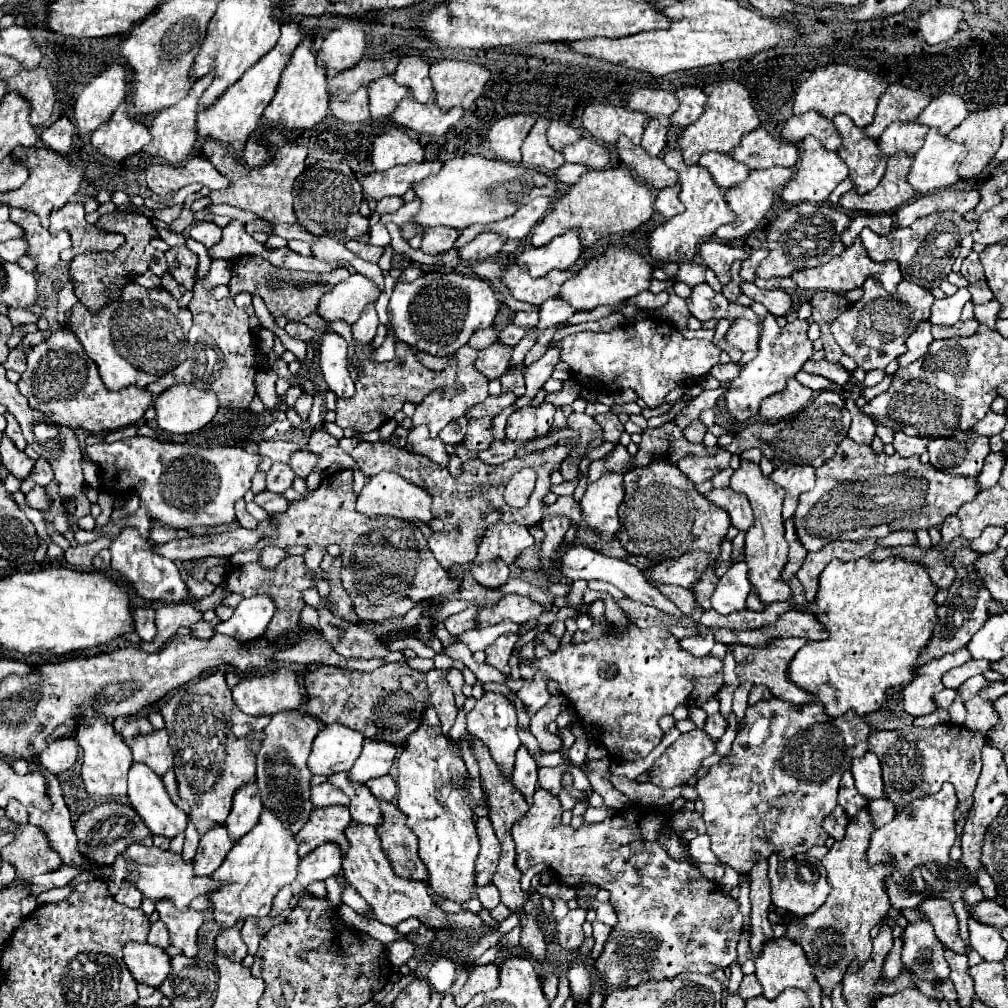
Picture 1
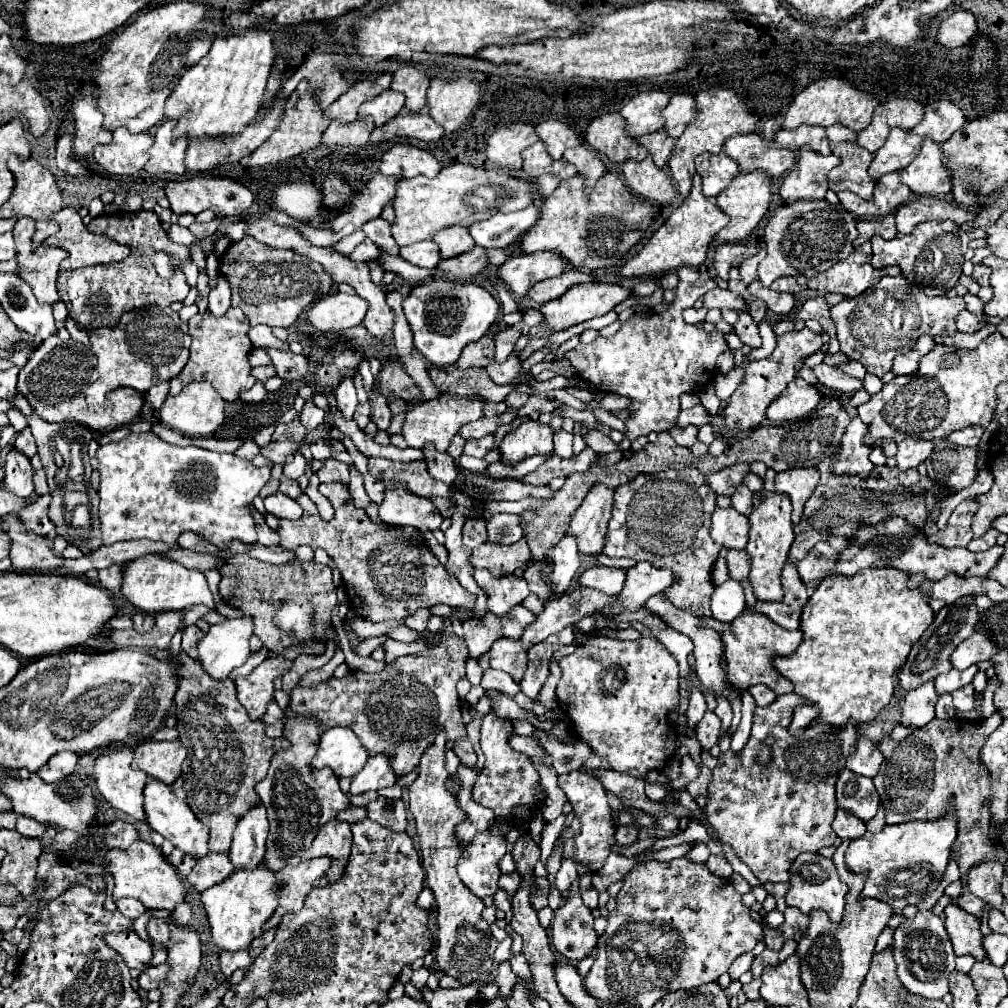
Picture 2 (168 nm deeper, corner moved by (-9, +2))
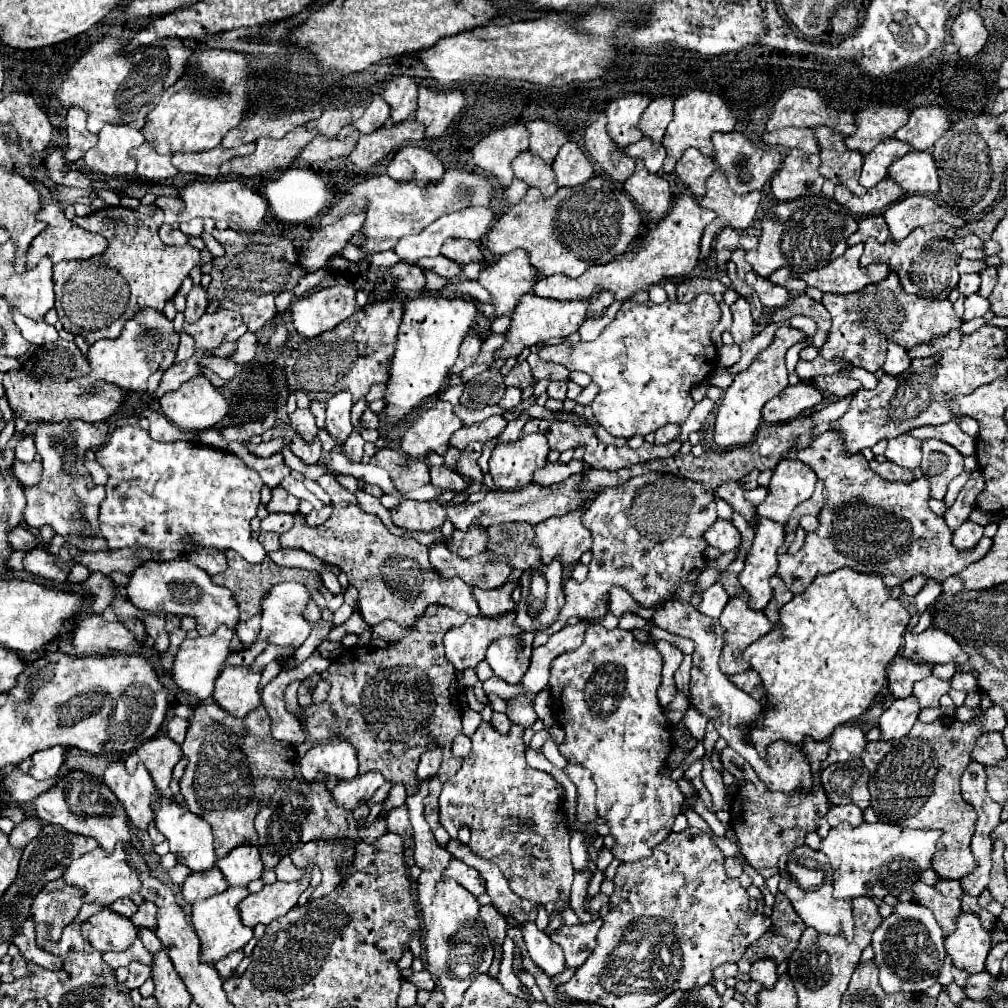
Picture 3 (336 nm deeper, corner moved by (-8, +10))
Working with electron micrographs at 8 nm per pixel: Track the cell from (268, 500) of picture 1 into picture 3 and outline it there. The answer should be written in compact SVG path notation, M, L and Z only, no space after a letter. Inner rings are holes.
M276 486L272 490L272 500L268 502L268 512L288 512L288 514L294 514L298 510L298 504L300 500L290 496L282 486Z

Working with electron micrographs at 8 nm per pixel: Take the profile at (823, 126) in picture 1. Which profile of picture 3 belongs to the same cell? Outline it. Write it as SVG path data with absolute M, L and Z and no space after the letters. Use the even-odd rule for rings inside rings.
M782 128L782 130L774 130L774 132L764 132L762 140L772 146L804 150L804 154L820 152L820 144L814 134L814 128Z

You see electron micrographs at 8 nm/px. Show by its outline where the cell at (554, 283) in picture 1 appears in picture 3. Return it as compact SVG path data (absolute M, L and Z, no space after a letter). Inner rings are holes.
M684 188L682 194L678 196L676 204L672 206L670 214L666 214L662 218L662 222L658 222L650 230L650 234L646 236L646 240L638 252L626 252L608 264L590 266L590 268L586 268L586 272L580 278L568 278L564 274L546 276L534 286L534 294L544 296L544 298L556 298L556 300L574 300L574 298L588 298L592 294L592 290L596 286L600 286L604 290L612 290L616 294L616 300L624 300L624 298L630 298L638 290L648 290L650 284L656 284L664 278L666 280L684 278L694 270L694 266L700 258L702 232L714 218L716 218L716 214L712 210L702 208L696 202L694 194L688 188Z

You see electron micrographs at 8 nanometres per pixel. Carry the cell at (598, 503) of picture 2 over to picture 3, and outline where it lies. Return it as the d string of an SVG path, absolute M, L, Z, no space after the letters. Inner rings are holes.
M582 504L582 508L572 510L566 516L554 516L534 526L536 532L534 542L542 550L544 564L558 556L562 558L564 566L572 566L580 560L580 556L586 550L590 550L592 532L582 526L582 512L586 508L588 504Z

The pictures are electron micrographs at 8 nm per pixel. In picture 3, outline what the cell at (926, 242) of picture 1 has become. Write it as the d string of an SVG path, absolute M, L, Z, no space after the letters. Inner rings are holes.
M926 224L910 232L908 238L894 242L888 240L880 244L874 238L868 238L864 244L864 254L860 258L862 266L874 264L874 262L886 262L892 272L900 276L900 282L906 292L926 296L926 298L948 298L950 290L958 284L958 262L960 262L960 252L964 248L982 248L984 242L976 234L968 236L956 236L956 230L946 224Z

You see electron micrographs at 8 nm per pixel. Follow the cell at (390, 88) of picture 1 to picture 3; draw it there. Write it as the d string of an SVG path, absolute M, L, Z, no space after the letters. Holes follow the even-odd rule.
M374 96L366 112L354 122L354 128L360 130L360 134L370 134L372 130L378 130L390 120L390 106L382 96Z

